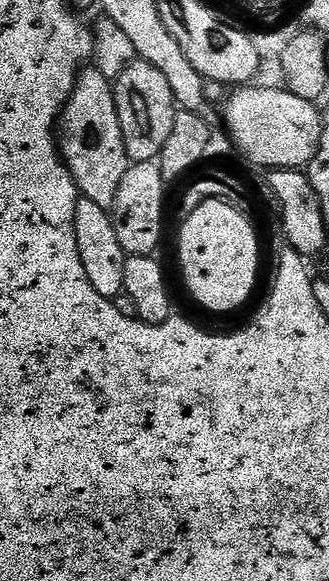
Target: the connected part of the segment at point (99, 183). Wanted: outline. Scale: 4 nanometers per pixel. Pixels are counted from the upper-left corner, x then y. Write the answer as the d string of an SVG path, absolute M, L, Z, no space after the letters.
M96 67L84 69L68 104L61 109L59 147L84 199L113 210L117 207L117 195L131 161L127 124L122 109L121 112L117 109L117 96L109 84L112 84L110 77Z

